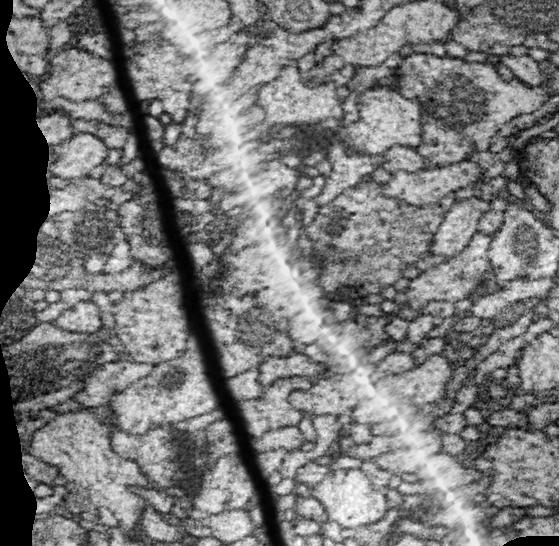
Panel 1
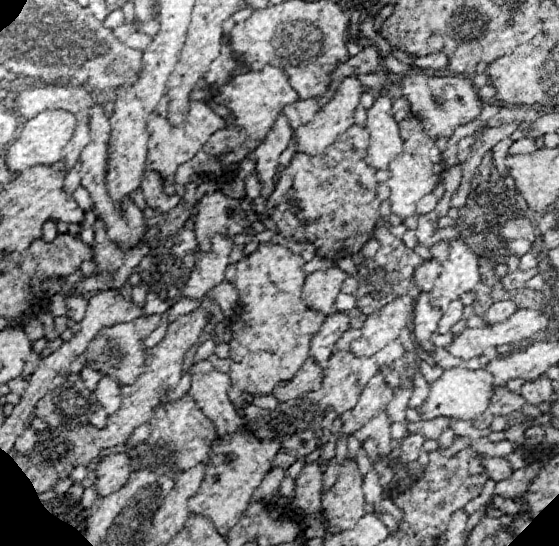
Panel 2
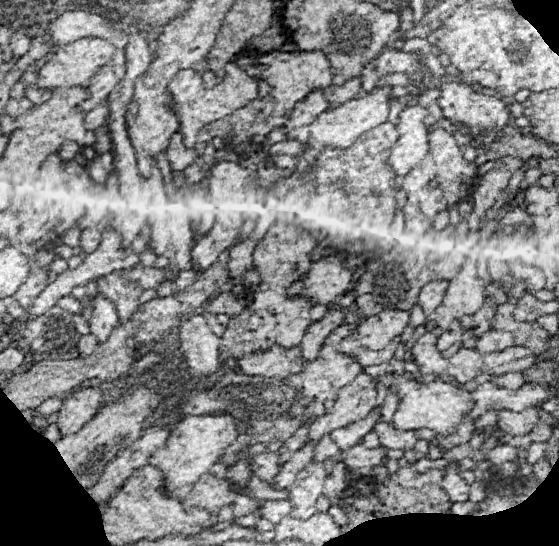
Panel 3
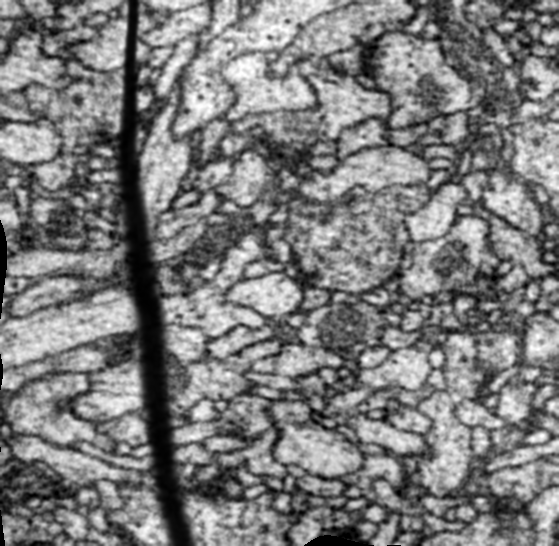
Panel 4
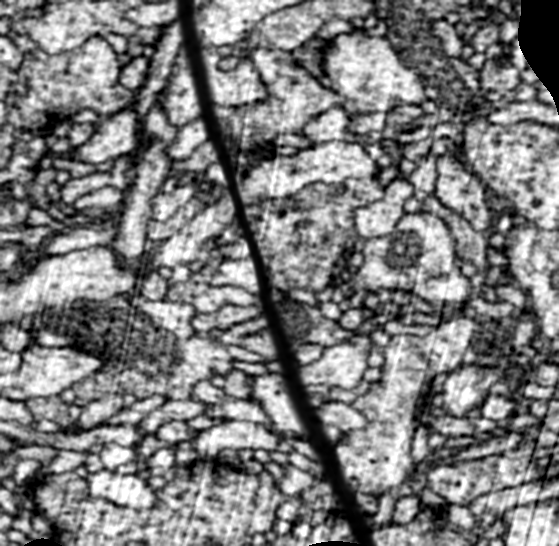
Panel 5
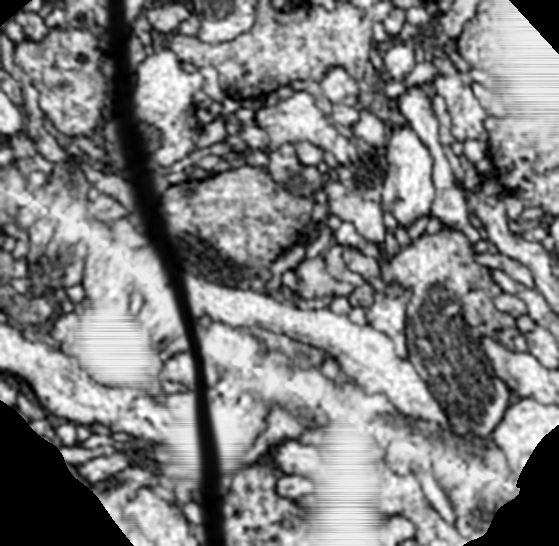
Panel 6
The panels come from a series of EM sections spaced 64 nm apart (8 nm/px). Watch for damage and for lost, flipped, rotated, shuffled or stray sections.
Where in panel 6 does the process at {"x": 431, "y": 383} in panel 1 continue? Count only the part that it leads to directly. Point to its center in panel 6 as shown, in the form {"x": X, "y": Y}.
{"x": 296, "y": 118}

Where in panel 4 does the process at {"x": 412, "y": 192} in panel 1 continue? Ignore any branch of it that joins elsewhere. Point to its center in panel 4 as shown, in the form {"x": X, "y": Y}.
{"x": 373, "y": 170}

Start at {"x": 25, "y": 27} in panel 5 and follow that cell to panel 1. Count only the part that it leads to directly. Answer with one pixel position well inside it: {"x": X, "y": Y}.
{"x": 156, "y": 74}

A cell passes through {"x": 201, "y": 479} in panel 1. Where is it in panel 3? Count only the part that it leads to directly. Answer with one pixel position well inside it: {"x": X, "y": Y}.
{"x": 307, "y": 489}

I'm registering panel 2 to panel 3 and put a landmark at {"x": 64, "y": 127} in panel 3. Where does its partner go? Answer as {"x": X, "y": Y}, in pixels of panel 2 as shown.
{"x": 40, "y": 201}

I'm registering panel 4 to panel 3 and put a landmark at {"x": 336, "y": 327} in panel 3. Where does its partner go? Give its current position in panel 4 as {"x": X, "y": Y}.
{"x": 266, "y": 343}

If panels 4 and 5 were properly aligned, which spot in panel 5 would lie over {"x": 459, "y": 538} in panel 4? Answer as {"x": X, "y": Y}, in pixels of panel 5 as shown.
{"x": 393, "y": 537}

